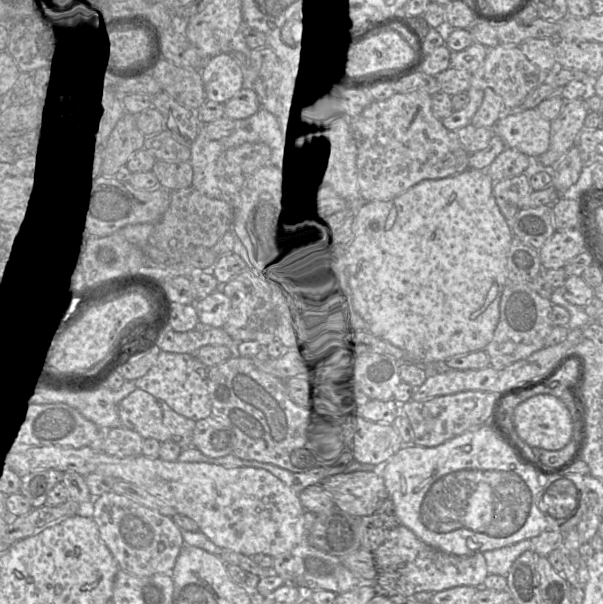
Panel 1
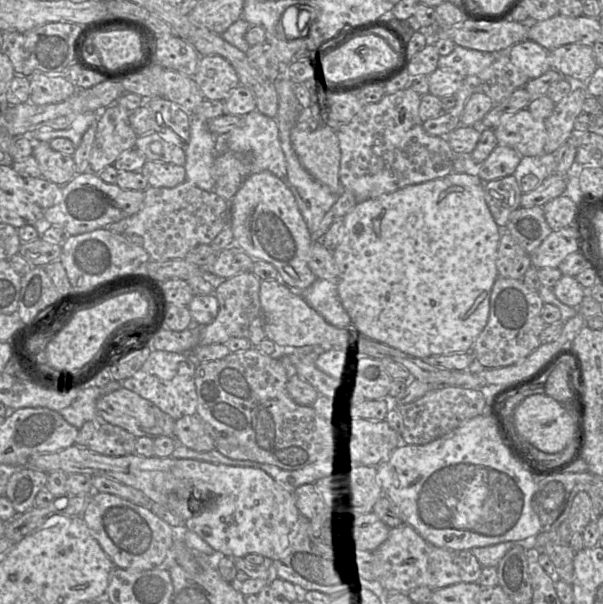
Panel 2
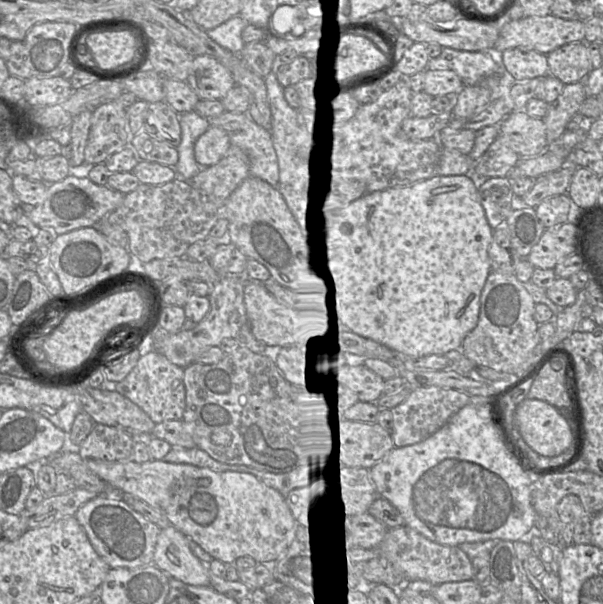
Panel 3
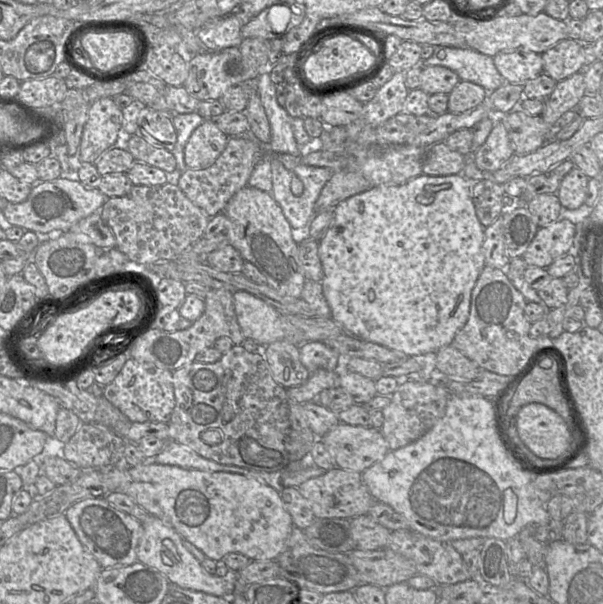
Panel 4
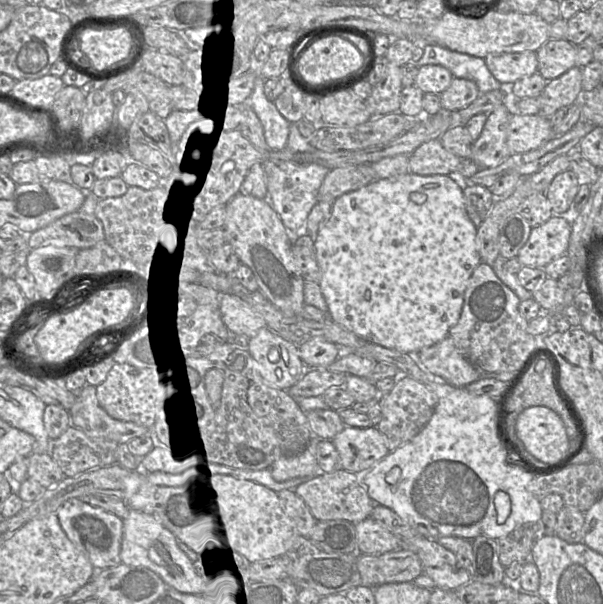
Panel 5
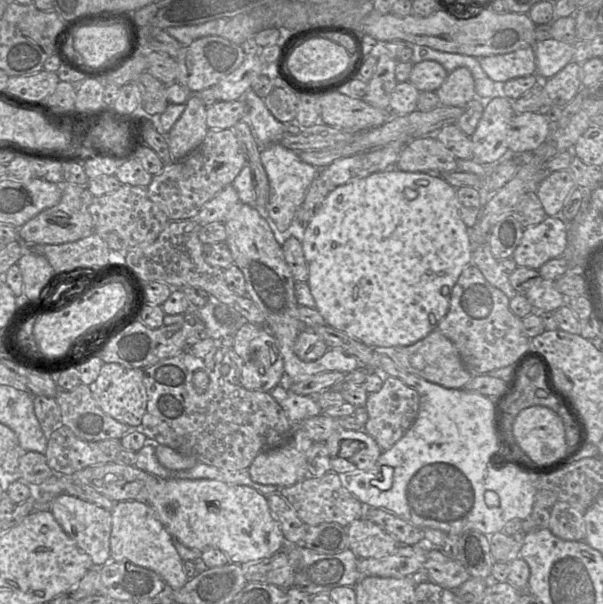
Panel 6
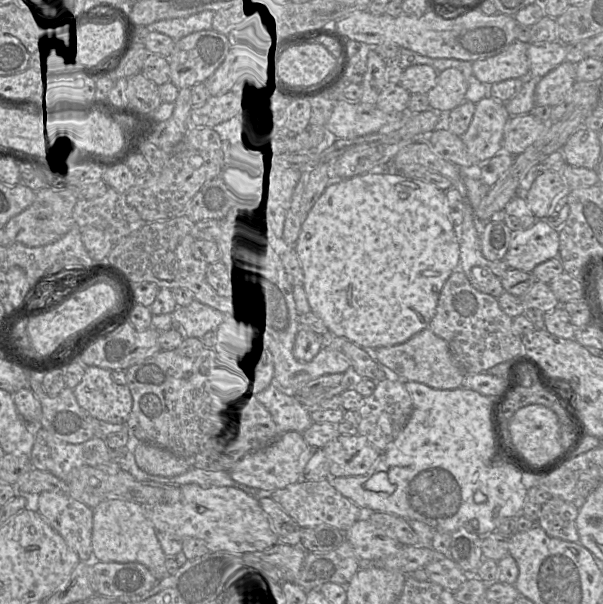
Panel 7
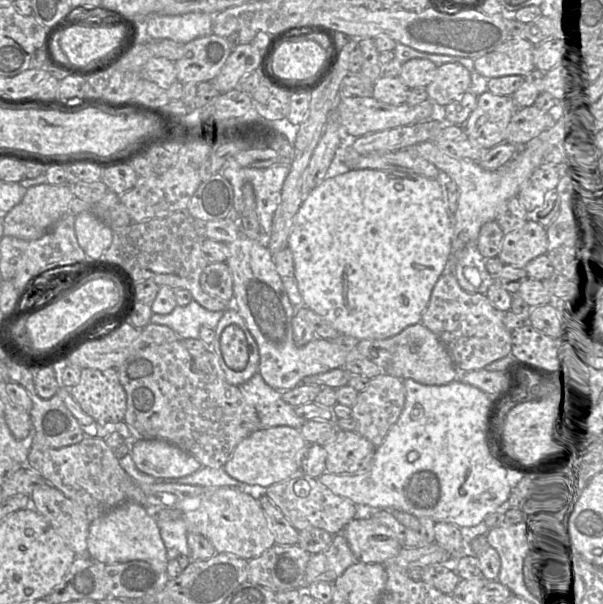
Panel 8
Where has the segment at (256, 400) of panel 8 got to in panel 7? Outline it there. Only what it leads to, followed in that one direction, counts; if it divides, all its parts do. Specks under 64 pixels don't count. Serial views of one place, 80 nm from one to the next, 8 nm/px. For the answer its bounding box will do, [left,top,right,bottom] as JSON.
[244,384,313,436]

